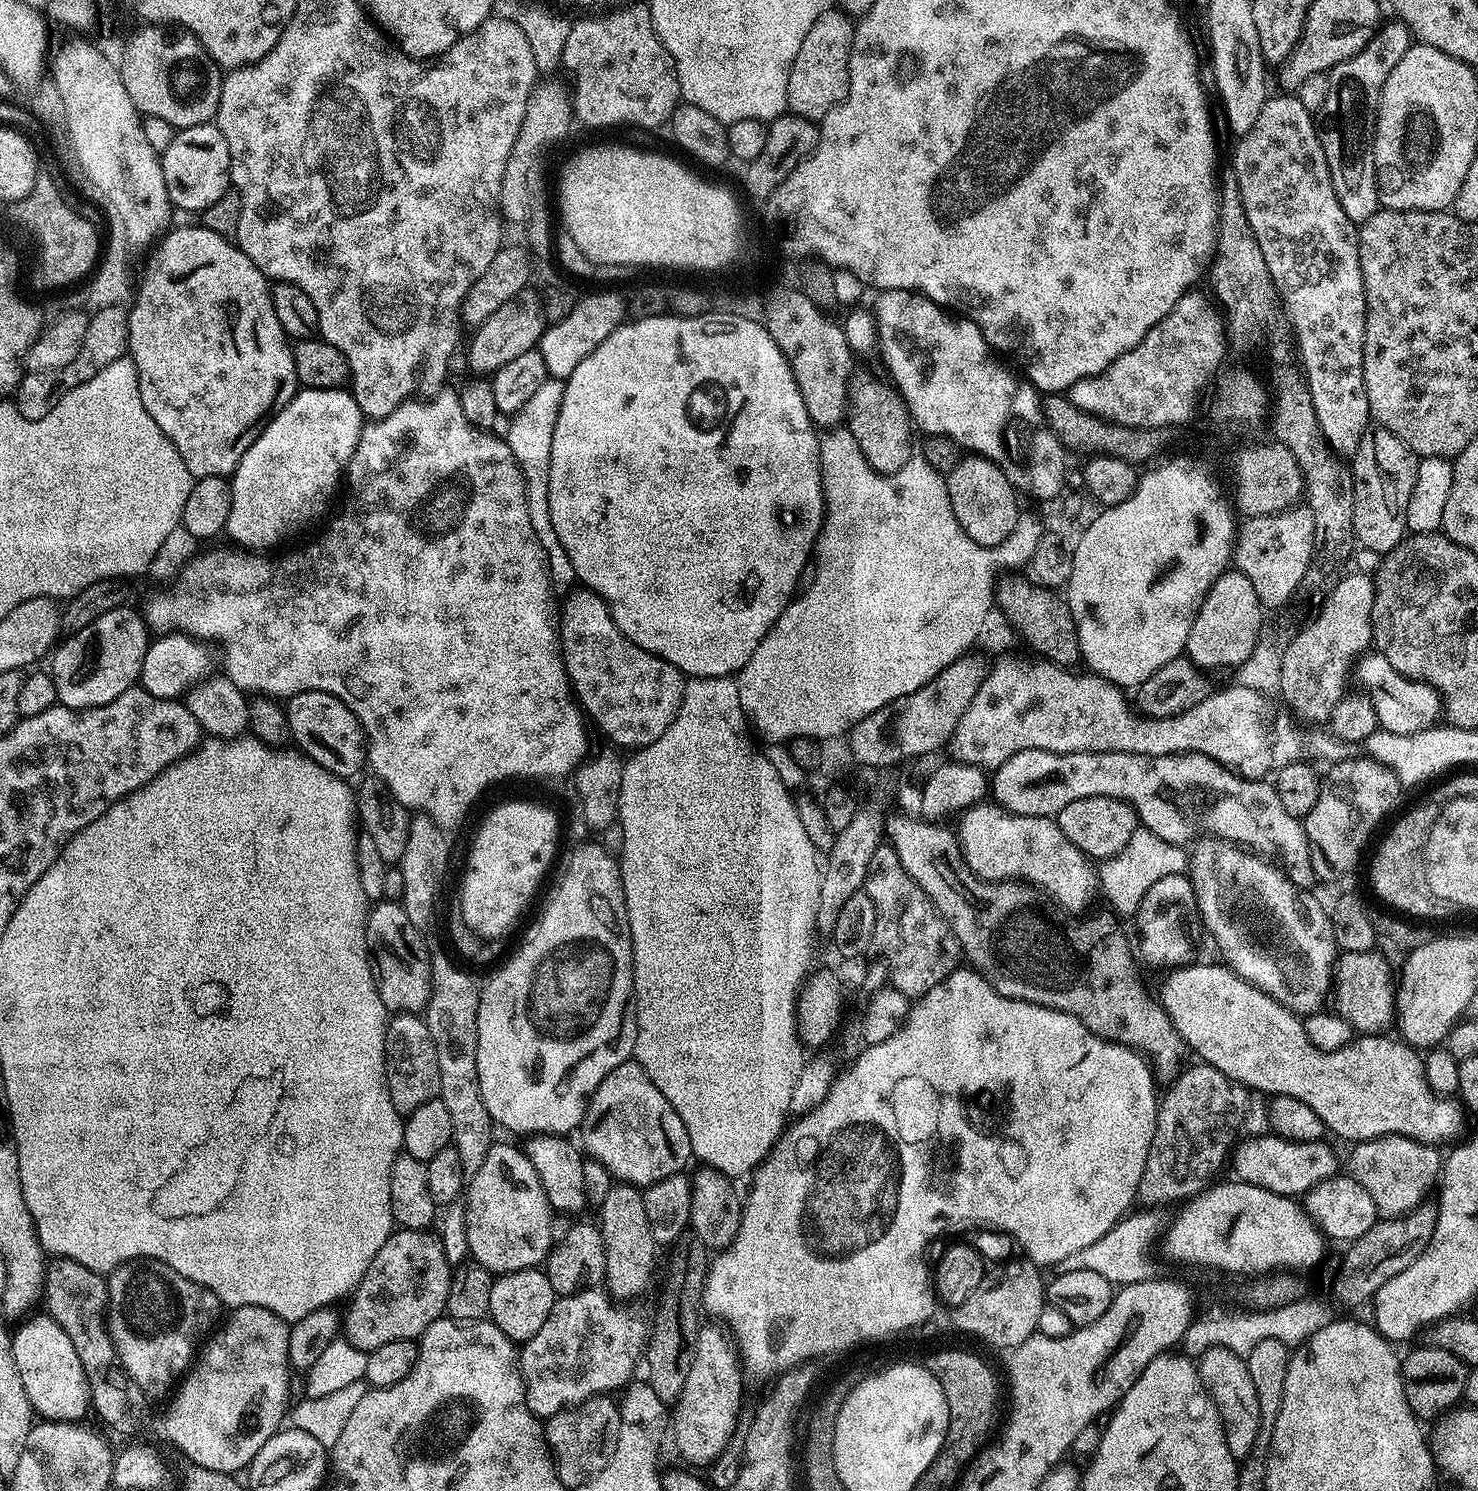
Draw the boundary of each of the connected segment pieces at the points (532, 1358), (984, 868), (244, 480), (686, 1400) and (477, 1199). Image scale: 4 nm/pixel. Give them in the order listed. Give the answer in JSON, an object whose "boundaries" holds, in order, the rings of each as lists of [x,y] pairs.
{"boundaries":[[[[599,1287],[588,1288],[585,1292],[575,1292],[572,1296],[561,1296],[550,1310],[550,1315],[546,1317],[544,1325],[539,1328],[538,1334],[534,1334],[534,1338],[523,1341],[522,1347],[518,1352],[520,1377],[524,1379],[524,1393],[526,1394],[528,1409],[530,1409],[537,1418],[547,1418],[564,1411],[565,1408],[574,1408],[577,1404],[586,1402],[592,1396],[615,1393],[615,1388],[619,1388],[619,1390],[623,1389],[625,1385],[633,1379],[634,1375],[632,1375],[632,1371],[636,1368],[636,1359],[638,1359],[639,1356],[641,1359],[642,1353],[646,1348],[646,1324],[644,1326],[638,1317],[631,1316],[626,1309],[619,1308],[615,1303],[617,1303],[617,1301],[613,1299],[607,1291],[601,1290]]],[[[981,802],[965,808],[959,813],[960,825],[955,825],[954,831],[960,841],[960,852],[964,861],[970,866],[970,870],[981,876],[983,880],[1010,880],[1019,882],[1033,889],[1045,892],[1056,904],[1061,904],[1068,914],[1080,914],[1092,904],[1097,890],[1101,887],[1101,877],[1098,868],[1084,852],[1062,834],[1062,830],[1056,825],[1051,816],[1015,816],[1004,808],[992,802]]],[[[300,388],[292,401],[261,427],[260,435],[250,450],[242,454],[230,477],[232,501],[226,536],[237,544],[236,548],[264,554],[267,548],[276,548],[302,535],[311,524],[318,523],[327,514],[340,484],[342,488],[365,423],[366,417],[351,391],[344,388]]],[[[705,1323],[700,1329],[694,1350],[694,1362],[690,1362],[690,1374],[686,1374],[686,1386],[682,1388],[680,1399],[674,1406],[674,1434],[676,1446],[681,1454],[696,1464],[711,1465],[719,1458],[735,1428],[741,1423],[740,1403],[744,1400],[744,1372],[738,1344],[716,1324]]],[[[493,1143],[490,1154],[486,1154],[486,1159],[478,1169],[478,1174],[474,1174],[467,1181],[464,1209],[466,1210],[466,1238],[471,1259],[482,1265],[488,1272],[503,1274],[523,1268],[535,1268],[547,1261],[548,1254],[554,1247],[550,1236],[554,1213],[542,1190],[538,1170],[534,1170],[527,1151],[520,1149],[519,1152],[512,1144]]]]}

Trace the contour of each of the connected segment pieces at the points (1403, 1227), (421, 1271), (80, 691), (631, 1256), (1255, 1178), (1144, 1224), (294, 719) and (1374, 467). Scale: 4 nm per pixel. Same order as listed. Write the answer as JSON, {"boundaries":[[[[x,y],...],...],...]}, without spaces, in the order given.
{"boundaries":[[[[1425,1202],[1416,1208],[1413,1212],[1408,1212],[1405,1216],[1395,1218],[1380,1218],[1374,1226],[1370,1226],[1370,1230],[1366,1230],[1366,1234],[1362,1234],[1362,1238],[1351,1241],[1347,1245],[1348,1248],[1344,1252],[1344,1257],[1340,1260],[1340,1269],[1336,1272],[1336,1277],[1332,1280],[1332,1300],[1340,1308],[1360,1308],[1369,1303],[1375,1297],[1378,1290],[1382,1290],[1382,1286],[1386,1286],[1386,1282],[1390,1282],[1390,1278],[1394,1278],[1394,1274],[1402,1274],[1402,1270],[1406,1270],[1406,1266],[1410,1266],[1410,1262],[1414,1262],[1414,1258],[1418,1258],[1418,1254],[1422,1254],[1422,1250],[1426,1250],[1426,1246],[1430,1242],[1430,1238],[1434,1234],[1434,1226],[1436,1225],[1436,1204]]],[[[409,1228],[393,1231],[392,1236],[386,1238],[382,1250],[374,1254],[374,1262],[370,1262],[366,1274],[360,1279],[355,1292],[347,1301],[348,1314],[343,1315],[342,1330],[348,1343],[367,1354],[378,1346],[386,1346],[386,1342],[419,1341],[423,1332],[445,1315],[453,1275],[453,1265],[449,1264],[446,1250],[442,1250],[442,1242],[435,1231],[419,1232]]],[[[132,606],[115,608],[102,614],[90,626],[75,629],[72,636],[61,639],[51,653],[50,671],[58,690],[58,701],[66,708],[100,708],[114,702],[118,694],[139,681],[142,662],[150,643],[145,617]]],[[[613,1183],[610,1194],[598,1206],[598,1227],[606,1246],[606,1288],[615,1297],[638,1293],[652,1276],[656,1268],[658,1245],[654,1234],[650,1234],[650,1221],[646,1219],[644,1193],[635,1184]]],[[[1275,1134],[1256,1136],[1248,1141],[1240,1150],[1237,1149],[1236,1172],[1245,1184],[1253,1184],[1259,1188],[1270,1190],[1274,1194],[1303,1197],[1318,1182],[1329,1180],[1341,1171],[1340,1160],[1334,1149],[1324,1140],[1314,1142],[1294,1142],[1284,1140]]],[[[1140,1210],[1119,1220],[1098,1242],[1090,1242],[1078,1254],[1070,1254],[1070,1258],[1062,1258],[1062,1262],[1054,1265],[1055,1275],[1061,1276],[1070,1270],[1094,1270],[1094,1274],[1102,1274],[1113,1286],[1123,1286],[1125,1284],[1137,1284],[1149,1279],[1156,1268],[1156,1260],[1152,1257],[1152,1251],[1156,1248],[1156,1239],[1161,1239],[1160,1220],[1155,1216],[1155,1211]]],[[[303,692],[297,696],[287,697],[286,711],[292,735],[291,743],[303,755],[318,762],[318,766],[322,766],[327,772],[333,772],[335,776],[341,778],[352,778],[360,767],[365,767],[364,727],[337,696],[331,696],[325,692]]],[[[1369,426],[1362,434],[1362,442],[1358,442],[1356,455],[1351,457],[1350,471],[1354,486],[1354,534],[1357,545],[1368,552],[1387,554],[1394,551],[1405,539],[1408,527],[1406,526],[1406,506],[1410,506],[1410,494],[1414,490],[1414,478],[1418,478],[1420,460],[1415,452],[1411,452],[1390,430],[1379,426]]]]}

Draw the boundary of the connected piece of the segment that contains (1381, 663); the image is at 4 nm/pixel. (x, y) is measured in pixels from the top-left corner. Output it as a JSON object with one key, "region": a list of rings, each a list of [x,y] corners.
{"region":[[[1368,654],[1358,665],[1358,676],[1368,680],[1366,691],[1372,697],[1376,711],[1377,725],[1385,732],[1394,734],[1410,734],[1433,727],[1442,716],[1442,697],[1436,689],[1421,680],[1411,680],[1409,676],[1398,674],[1390,662],[1379,654]]]}

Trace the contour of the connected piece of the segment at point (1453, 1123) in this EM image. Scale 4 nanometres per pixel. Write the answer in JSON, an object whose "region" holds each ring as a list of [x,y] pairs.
{"region":[[[1196,963],[1173,967],[1169,971],[1172,973],[1160,984],[1158,999],[1181,1041],[1187,1047],[1189,1044],[1203,1063],[1222,1070],[1222,1074],[1249,1090],[1257,1088],[1260,1092],[1268,1092],[1269,1097],[1289,1096],[1298,1098],[1298,1102],[1306,1102],[1306,1106],[1322,1118],[1331,1135],[1333,1132],[1351,1142],[1379,1136],[1409,1136],[1436,1146],[1439,1140],[1455,1134],[1461,1109],[1455,1099],[1441,1098],[1429,1092],[1424,1078],[1424,1061],[1411,1044],[1399,1038],[1391,1040],[1388,1034],[1360,1034],[1342,1050],[1323,1052],[1306,1038],[1303,1019],[1299,1015],[1296,1017],[1289,1005],[1270,998],[1223,963]]]}

